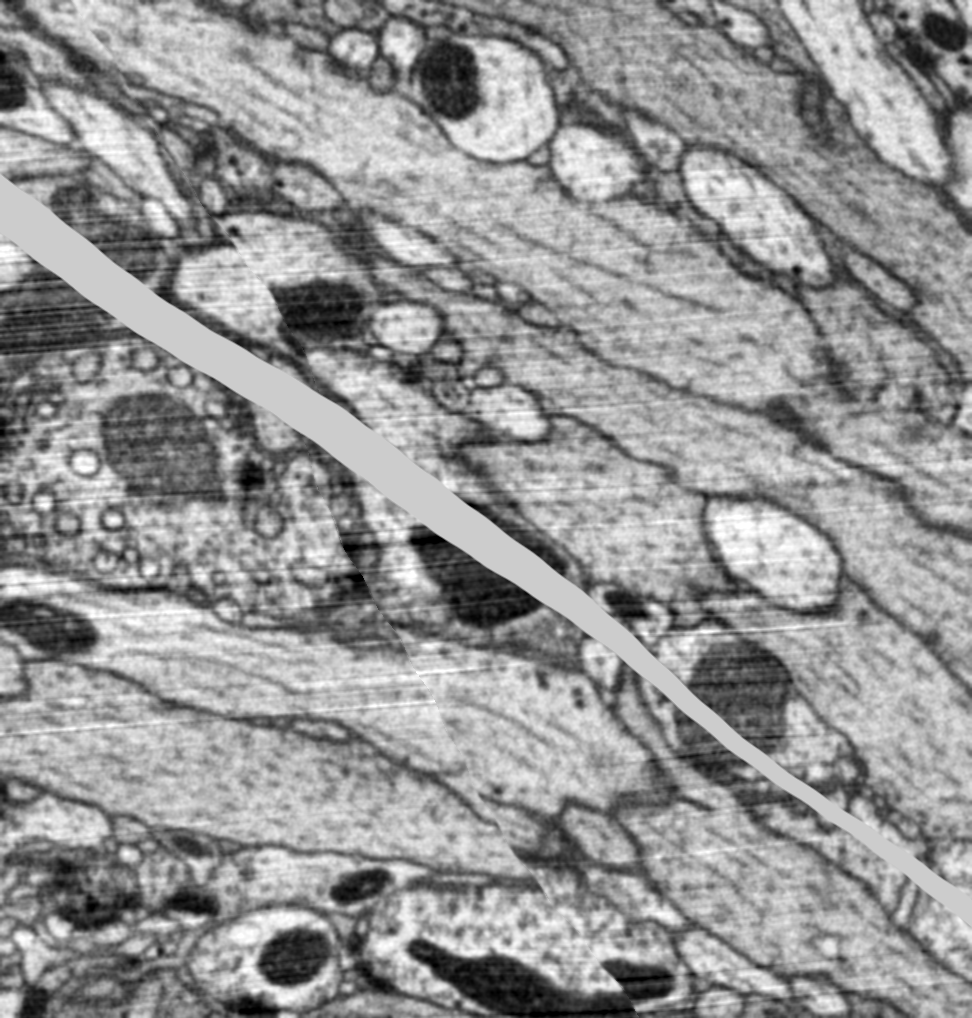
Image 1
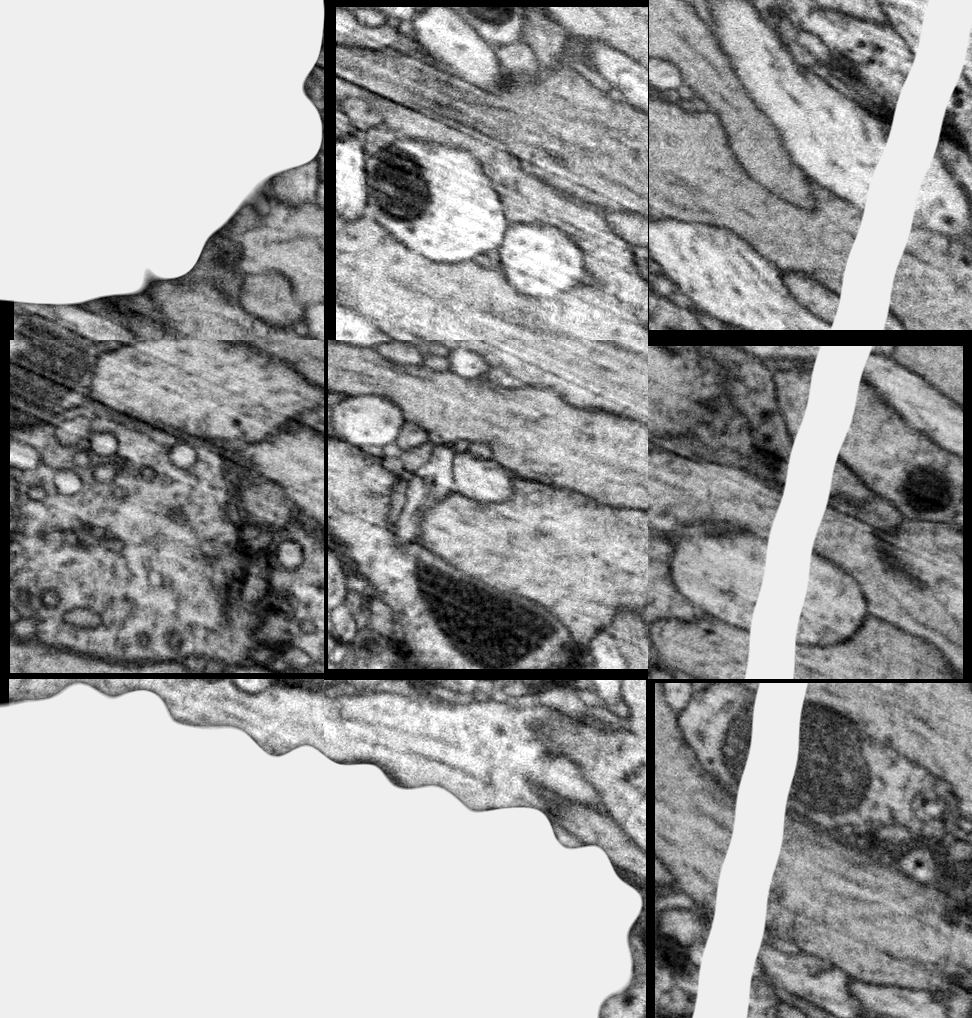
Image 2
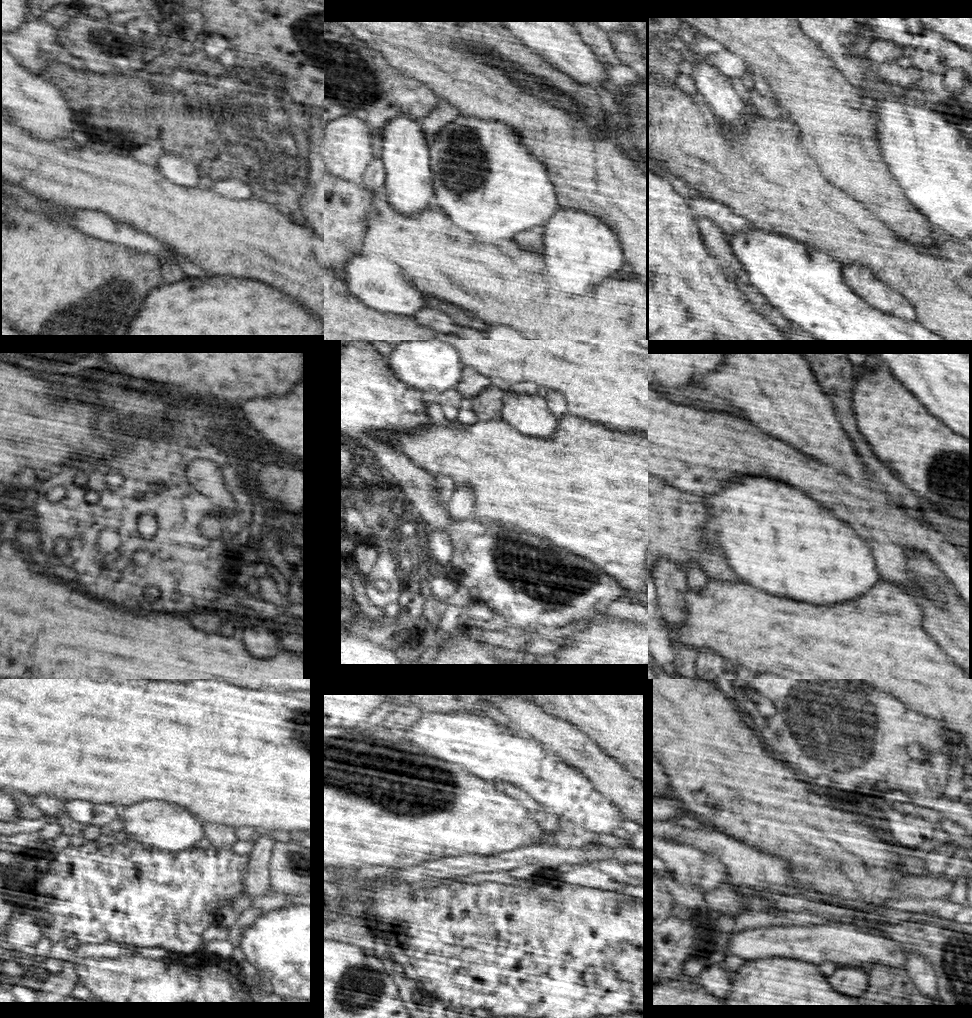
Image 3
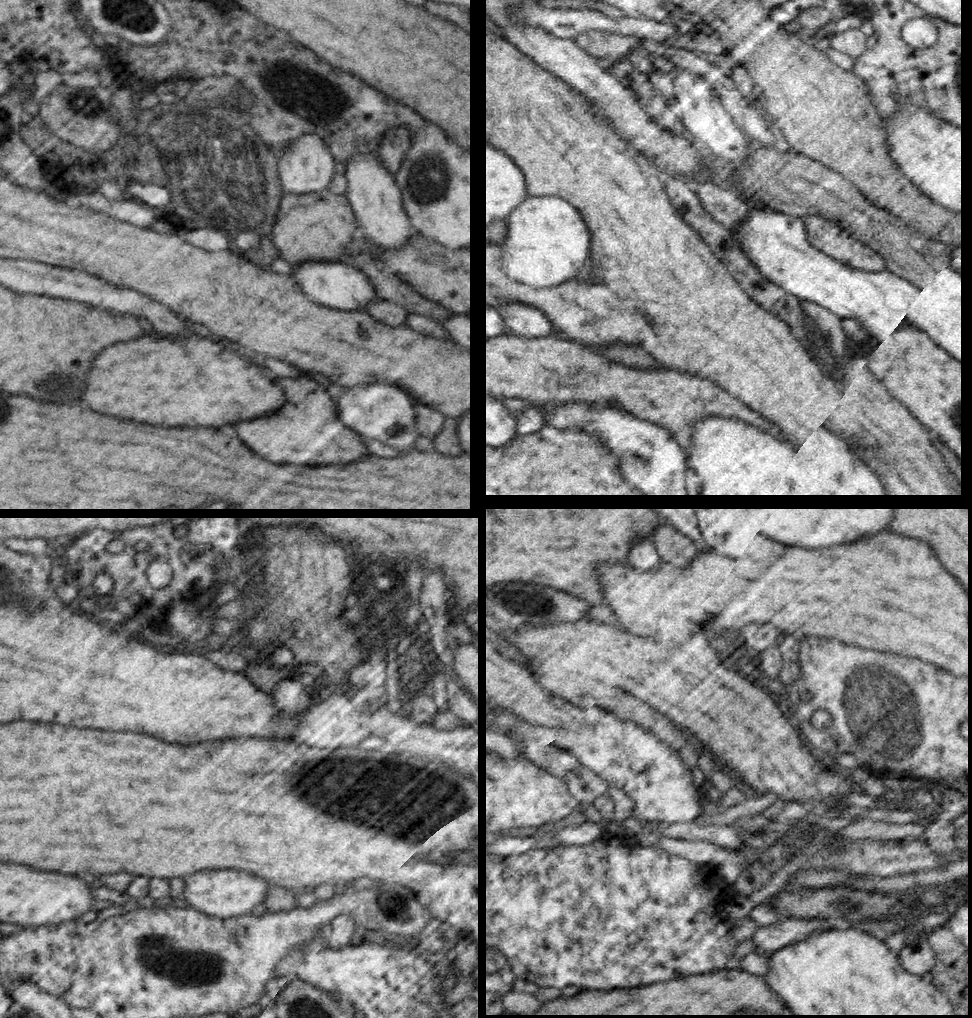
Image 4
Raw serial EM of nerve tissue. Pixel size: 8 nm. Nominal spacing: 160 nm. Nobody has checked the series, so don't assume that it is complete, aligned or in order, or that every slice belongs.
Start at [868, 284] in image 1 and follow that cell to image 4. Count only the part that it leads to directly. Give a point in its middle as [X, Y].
[831, 239]

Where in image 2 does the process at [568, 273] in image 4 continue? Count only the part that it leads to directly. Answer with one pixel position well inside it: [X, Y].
[540, 261]

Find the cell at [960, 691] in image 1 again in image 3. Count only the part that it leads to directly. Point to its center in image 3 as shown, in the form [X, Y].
[872, 651]

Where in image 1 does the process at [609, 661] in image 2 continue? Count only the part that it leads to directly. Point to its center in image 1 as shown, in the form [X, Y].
[600, 658]

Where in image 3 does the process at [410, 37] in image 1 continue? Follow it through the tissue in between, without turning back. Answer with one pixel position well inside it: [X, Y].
[408, 185]

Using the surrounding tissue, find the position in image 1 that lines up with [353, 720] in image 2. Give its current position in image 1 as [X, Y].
[344, 672]

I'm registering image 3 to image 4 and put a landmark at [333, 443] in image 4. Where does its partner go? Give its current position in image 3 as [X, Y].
[363, 395]

